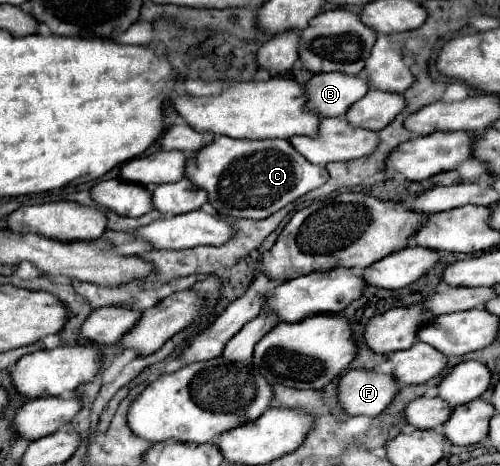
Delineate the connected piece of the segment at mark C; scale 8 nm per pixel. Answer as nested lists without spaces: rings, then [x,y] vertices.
[[[216,135],[216,139],[202,147],[198,153],[192,153],[186,163],[186,177],[194,181],[200,189],[208,193],[210,203],[214,209],[232,219],[266,219],[278,209],[286,207],[288,203],[296,201],[298,197],[306,195],[308,191],[324,185],[328,181],[328,171],[322,165],[312,165],[306,161],[292,145],[284,139],[262,139],[262,141],[250,141],[250,139],[232,139],[224,135]]]

